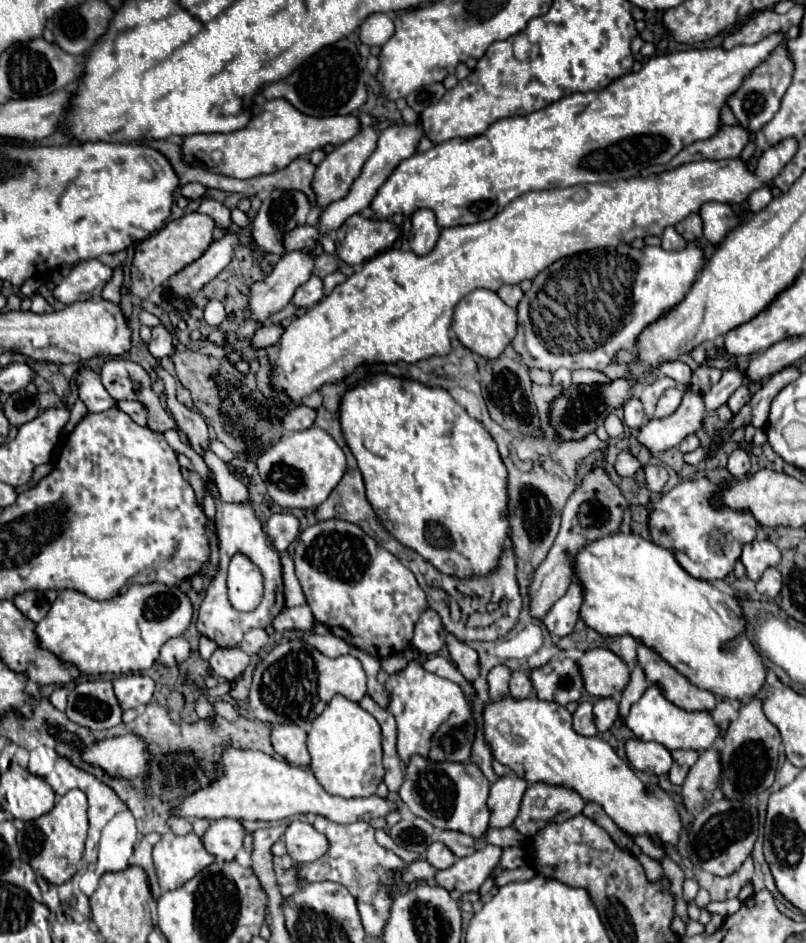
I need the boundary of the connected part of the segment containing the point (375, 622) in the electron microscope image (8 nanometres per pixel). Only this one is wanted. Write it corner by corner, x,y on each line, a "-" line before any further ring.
336,518
306,528
296,542
294,564
298,582
304,590
308,606
312,608
314,620
328,626
332,634
380,660
392,654
400,654
408,648
412,642
414,624
422,610
428,608
424,590
418,586
412,572
394,554
376,544
376,540
370,538
362,528

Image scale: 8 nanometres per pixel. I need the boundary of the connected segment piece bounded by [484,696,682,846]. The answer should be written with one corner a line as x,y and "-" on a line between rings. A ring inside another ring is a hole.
510,696
502,698
500,702
490,702
484,712
484,736
492,748
492,754
498,762
510,766
516,776
524,778
526,782
544,782
552,786
564,786
578,792
586,802
596,802
604,808
604,812
616,822
620,830
630,836
648,836
658,838
662,846
676,846
682,832
682,820
676,810
674,800
662,790
658,784
644,782
602,738
584,738
572,730
572,714
558,704
542,702
538,698
524,698
514,700

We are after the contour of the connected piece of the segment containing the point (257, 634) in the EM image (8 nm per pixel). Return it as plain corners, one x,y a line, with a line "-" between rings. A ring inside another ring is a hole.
254,628
244,636
244,640
240,642
240,648
246,654
256,654
266,642
268,642
268,634
262,628

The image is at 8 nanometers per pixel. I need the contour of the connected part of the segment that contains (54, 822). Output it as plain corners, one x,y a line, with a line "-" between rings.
70,790
56,802
56,806
48,814
24,824
20,832
22,858
34,868
34,872
44,876
50,884
64,884
78,872
84,854
86,832
86,794
82,790

